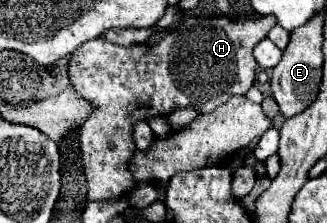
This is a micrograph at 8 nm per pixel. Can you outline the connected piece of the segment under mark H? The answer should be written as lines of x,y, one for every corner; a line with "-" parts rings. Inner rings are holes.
189,17
177,23
155,45
121,47
101,39
87,41
75,49
69,79
75,91
93,105
91,117
83,123
79,143
83,151
83,171
87,177
87,199
107,201
127,197
135,187
129,161
135,153
133,123
167,115
177,107
191,107
209,113
233,95
245,95
255,81
257,63
253,47
267,37
277,17
227,19

